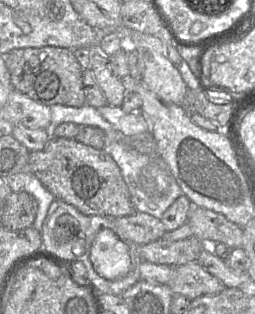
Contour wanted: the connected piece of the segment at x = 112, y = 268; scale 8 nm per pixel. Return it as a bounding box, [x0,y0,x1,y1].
[89,229,132,283]

